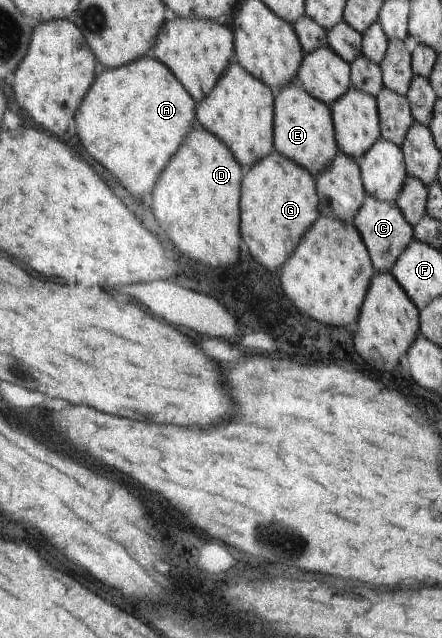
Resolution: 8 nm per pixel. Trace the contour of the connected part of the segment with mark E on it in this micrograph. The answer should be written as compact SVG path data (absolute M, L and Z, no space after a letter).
M299 82L276 91L275 148L318 178L340 152L331 105L308 94Z

